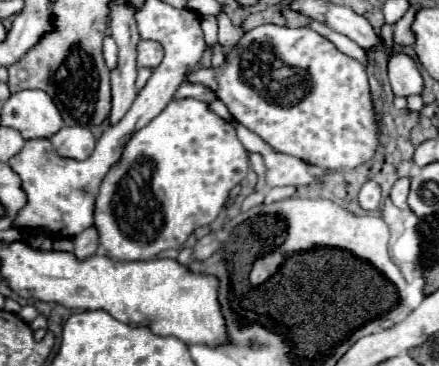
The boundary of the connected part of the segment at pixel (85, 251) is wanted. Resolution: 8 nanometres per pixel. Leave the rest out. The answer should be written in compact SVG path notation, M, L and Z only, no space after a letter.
M93 226L87 228L83 234L79 234L79 236L73 238L73 244L75 244L73 254L77 256L77 260L87 260L87 258L95 256L97 250L99 250L99 244L97 244L97 230L95 230Z

